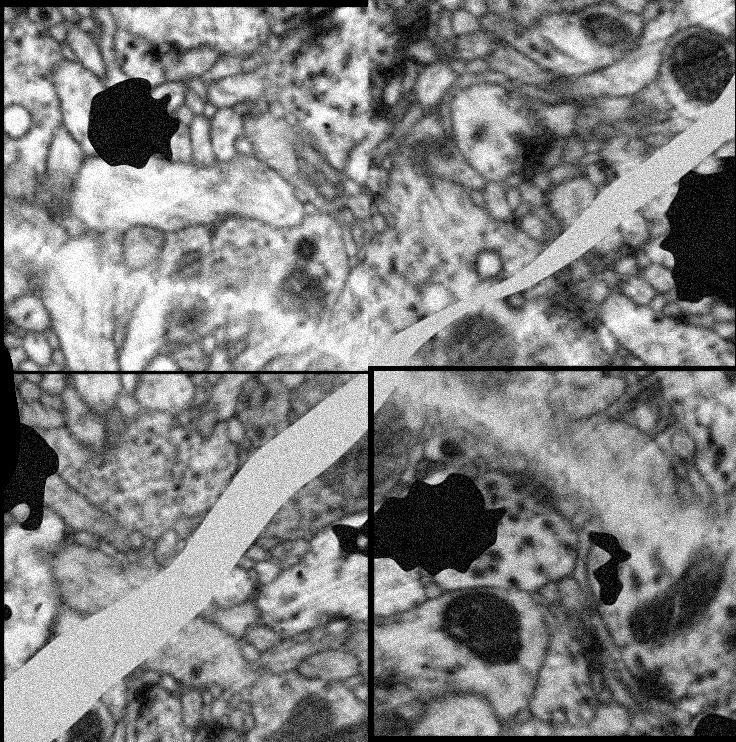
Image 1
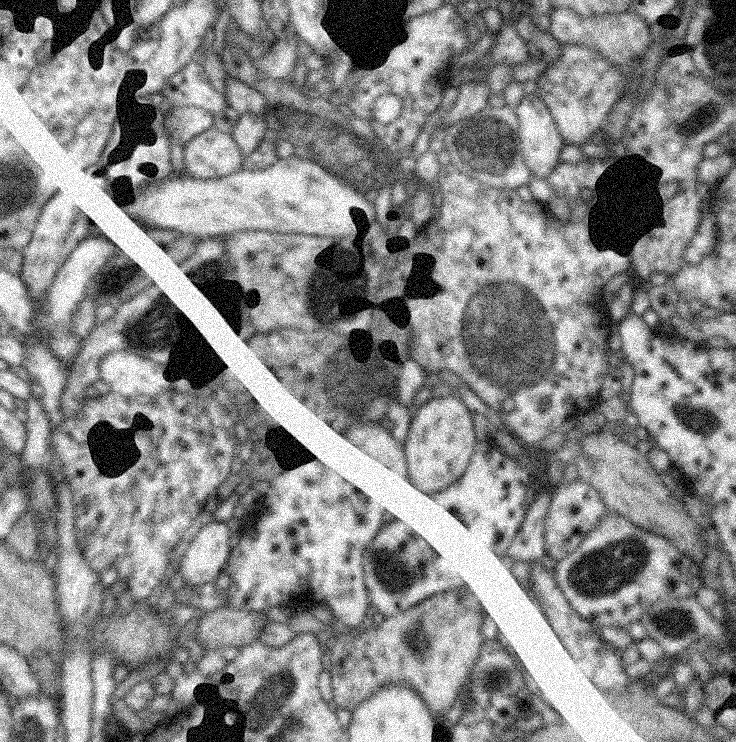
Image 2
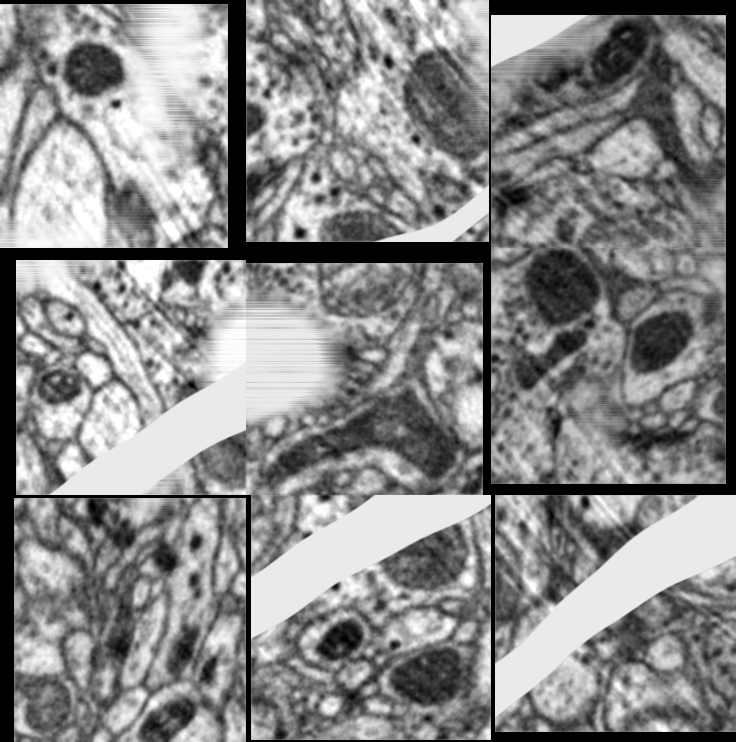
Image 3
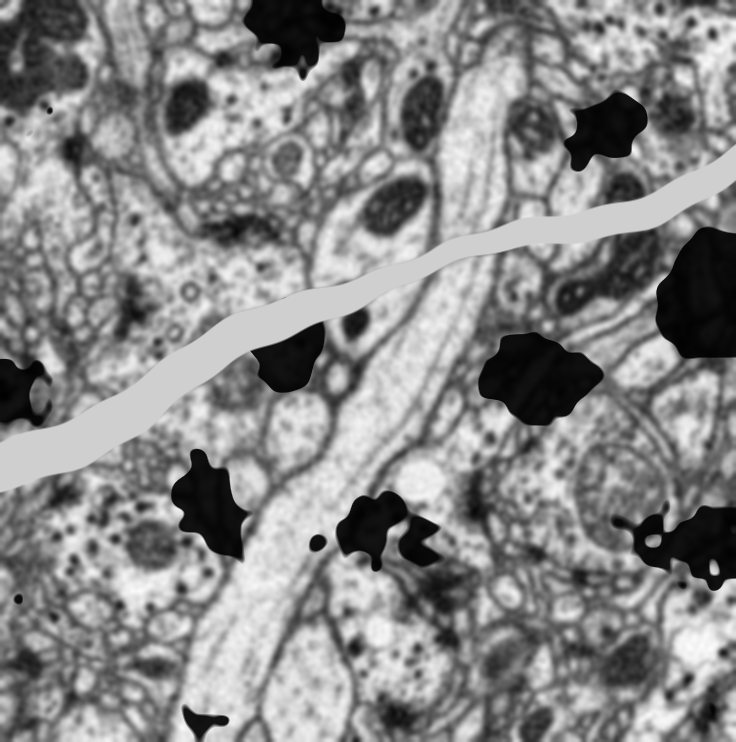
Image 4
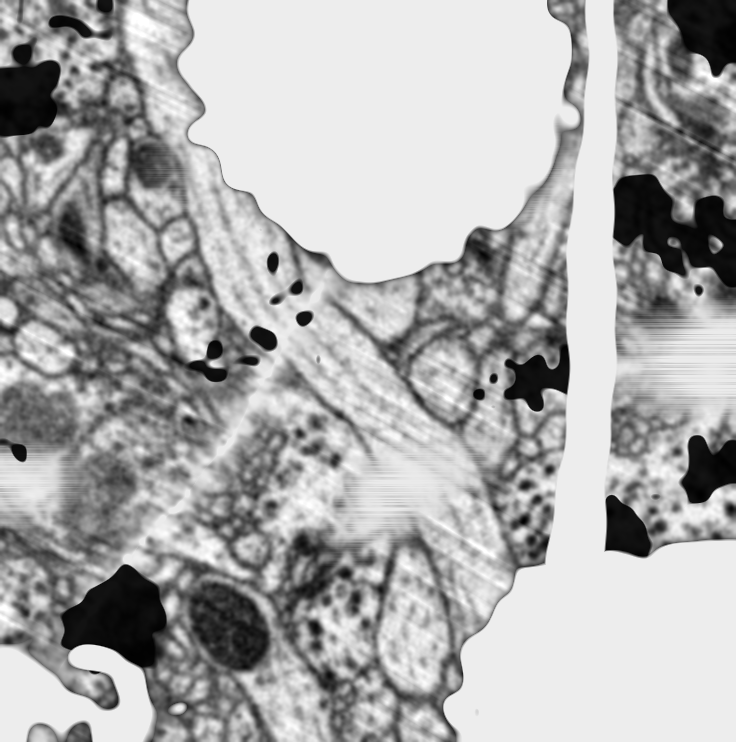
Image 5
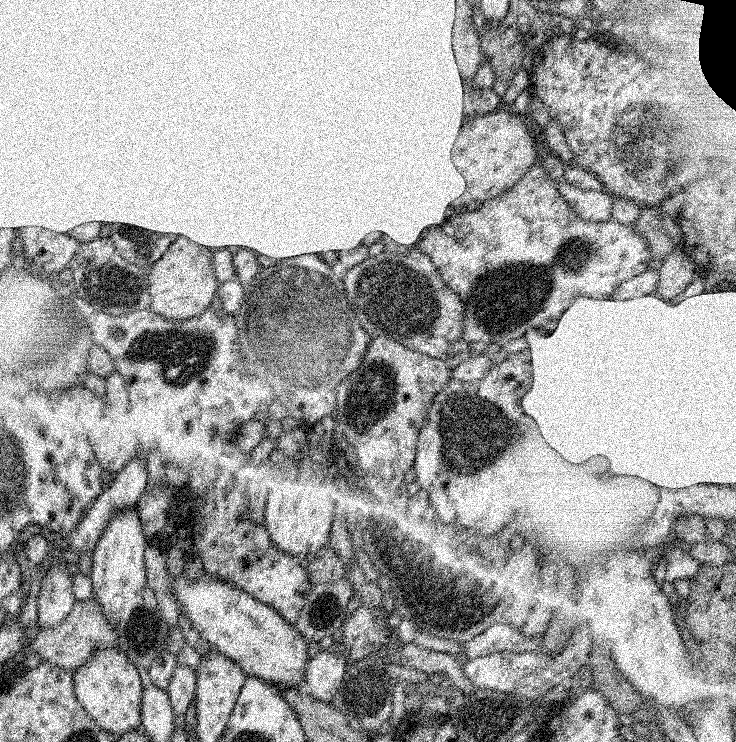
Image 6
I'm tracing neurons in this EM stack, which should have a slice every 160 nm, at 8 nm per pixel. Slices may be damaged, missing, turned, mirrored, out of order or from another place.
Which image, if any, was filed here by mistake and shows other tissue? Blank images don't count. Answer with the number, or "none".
6

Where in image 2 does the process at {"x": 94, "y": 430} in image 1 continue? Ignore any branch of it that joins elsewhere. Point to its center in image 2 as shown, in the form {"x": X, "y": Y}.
{"x": 158, "y": 325}

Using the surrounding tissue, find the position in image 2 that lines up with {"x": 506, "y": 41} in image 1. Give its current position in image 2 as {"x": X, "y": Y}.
{"x": 562, "y": 49}

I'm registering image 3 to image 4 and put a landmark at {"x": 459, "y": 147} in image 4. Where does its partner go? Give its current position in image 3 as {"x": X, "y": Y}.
{"x": 206, "y": 676}

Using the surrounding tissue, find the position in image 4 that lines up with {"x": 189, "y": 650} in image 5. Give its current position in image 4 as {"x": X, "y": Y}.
{"x": 543, "y": 685}

